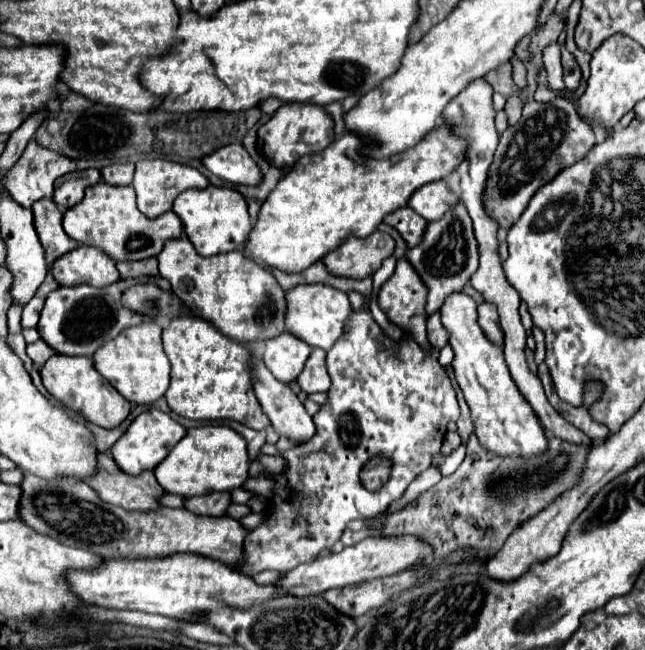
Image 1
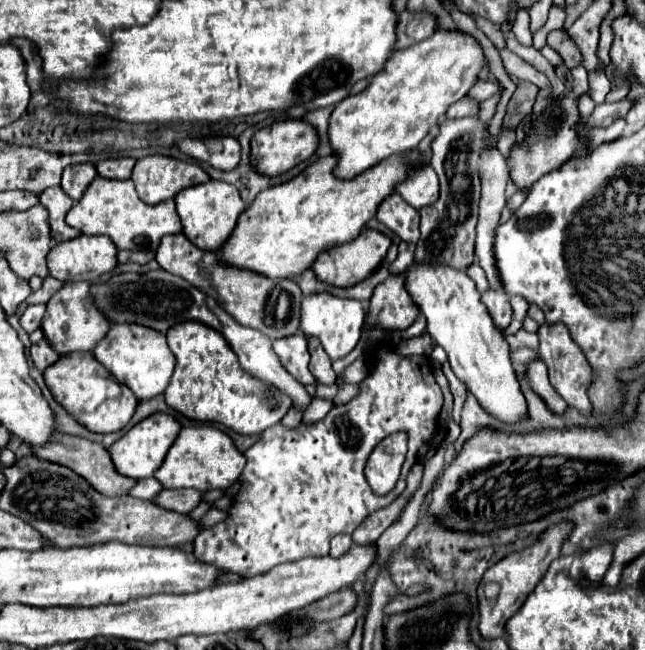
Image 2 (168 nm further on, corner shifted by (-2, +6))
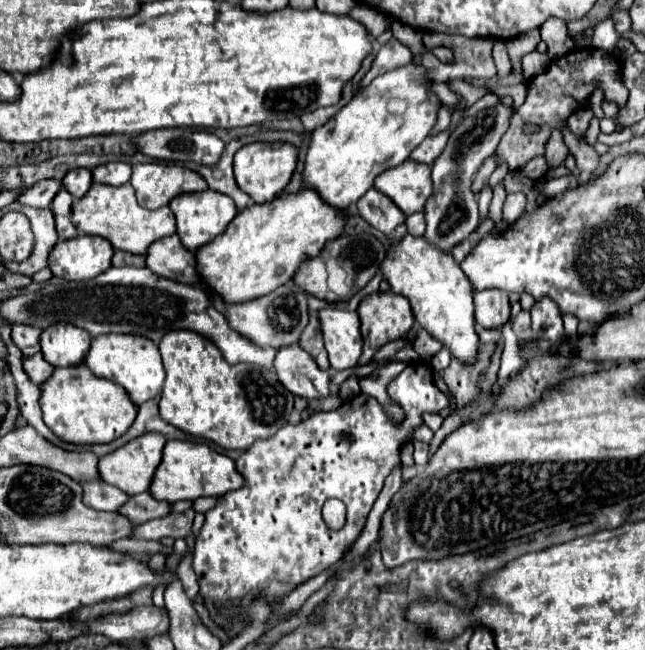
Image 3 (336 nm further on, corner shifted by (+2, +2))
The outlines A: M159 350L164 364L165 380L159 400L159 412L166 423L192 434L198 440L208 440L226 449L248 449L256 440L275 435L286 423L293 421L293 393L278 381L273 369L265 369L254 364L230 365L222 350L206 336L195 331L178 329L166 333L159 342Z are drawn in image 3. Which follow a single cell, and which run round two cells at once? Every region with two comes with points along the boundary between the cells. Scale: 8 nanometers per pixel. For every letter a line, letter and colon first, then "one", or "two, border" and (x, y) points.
A: one

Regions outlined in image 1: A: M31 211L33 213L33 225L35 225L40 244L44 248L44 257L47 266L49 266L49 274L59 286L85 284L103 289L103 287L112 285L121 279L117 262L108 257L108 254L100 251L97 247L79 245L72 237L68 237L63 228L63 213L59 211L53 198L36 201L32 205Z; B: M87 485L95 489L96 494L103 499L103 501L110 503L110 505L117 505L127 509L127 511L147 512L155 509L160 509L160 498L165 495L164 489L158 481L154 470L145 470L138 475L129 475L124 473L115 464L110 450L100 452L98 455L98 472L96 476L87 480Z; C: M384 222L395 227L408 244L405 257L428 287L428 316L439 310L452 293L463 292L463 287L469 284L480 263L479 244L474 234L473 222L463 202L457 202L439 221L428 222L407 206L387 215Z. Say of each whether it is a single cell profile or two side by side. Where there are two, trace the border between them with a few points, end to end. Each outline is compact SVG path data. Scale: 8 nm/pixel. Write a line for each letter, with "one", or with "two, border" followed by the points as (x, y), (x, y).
A: two, border (79, 246), (66, 252), (49, 266)
B: one
C: two, border (429, 222), (424, 229), (420, 242), (416, 246), (409, 248)

